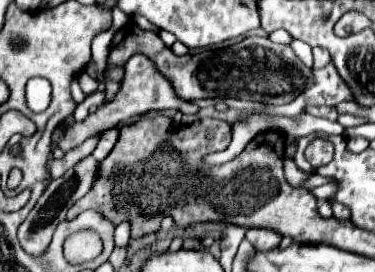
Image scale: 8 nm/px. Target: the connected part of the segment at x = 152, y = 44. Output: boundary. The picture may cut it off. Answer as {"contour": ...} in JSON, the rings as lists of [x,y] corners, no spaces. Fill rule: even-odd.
{"contour":[[[131,21],[113,35],[113,41],[109,47],[107,67],[103,71],[105,87],[107,87],[105,103],[109,103],[109,99],[113,99],[113,95],[117,95],[117,91],[121,89],[119,81],[107,79],[107,71],[111,67],[123,67],[127,59],[135,53],[143,53],[145,57],[149,57],[155,63],[155,67],[161,71],[161,75],[169,79],[169,83],[175,89],[175,95],[185,101],[197,101],[197,99],[207,99],[207,97],[237,97],[237,99],[267,103],[267,97],[269,97],[269,105],[283,105],[283,103],[291,103],[313,81],[313,71],[307,69],[299,61],[299,57],[293,53],[289,45],[277,45],[269,41],[267,37],[263,39],[247,37],[235,45],[177,57],[161,41],[157,33],[143,31]],[[267,75],[269,75],[269,81],[267,81]]]}

